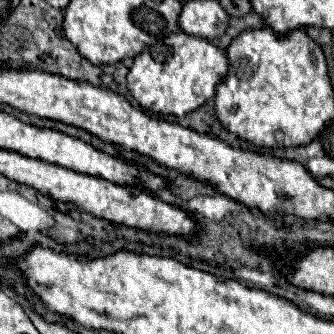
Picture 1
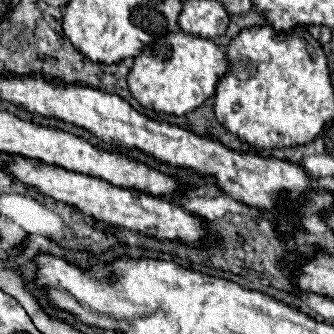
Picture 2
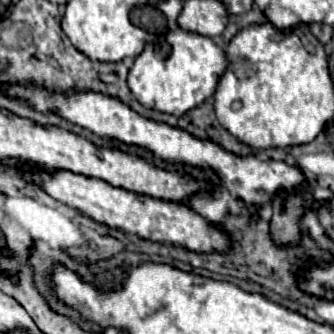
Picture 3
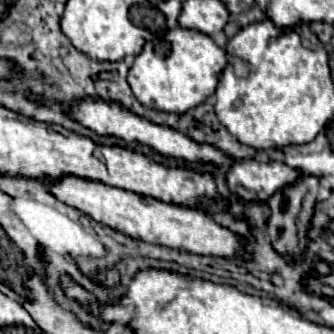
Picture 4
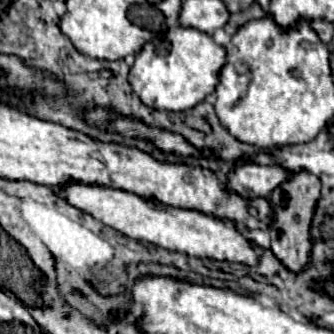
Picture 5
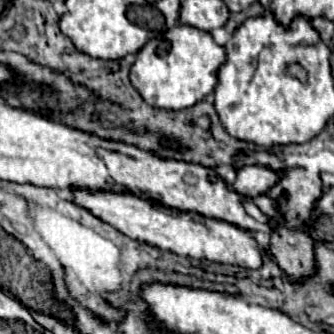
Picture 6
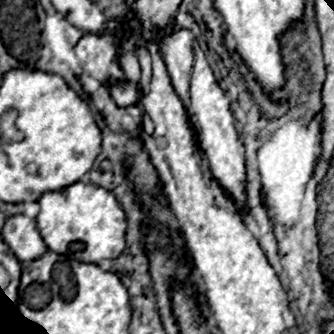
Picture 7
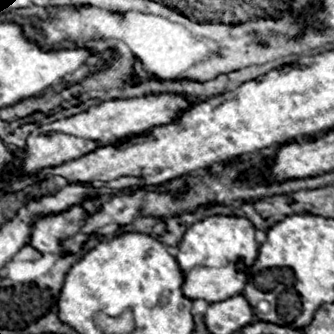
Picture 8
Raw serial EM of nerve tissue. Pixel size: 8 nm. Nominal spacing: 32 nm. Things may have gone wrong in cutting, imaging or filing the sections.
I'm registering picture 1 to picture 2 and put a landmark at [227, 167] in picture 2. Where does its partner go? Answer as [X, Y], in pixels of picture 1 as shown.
[227, 167]

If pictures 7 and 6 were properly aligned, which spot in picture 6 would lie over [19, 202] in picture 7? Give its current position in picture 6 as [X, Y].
[234, 30]

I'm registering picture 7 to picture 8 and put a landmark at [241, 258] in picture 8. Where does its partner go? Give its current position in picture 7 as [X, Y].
[82, 247]

